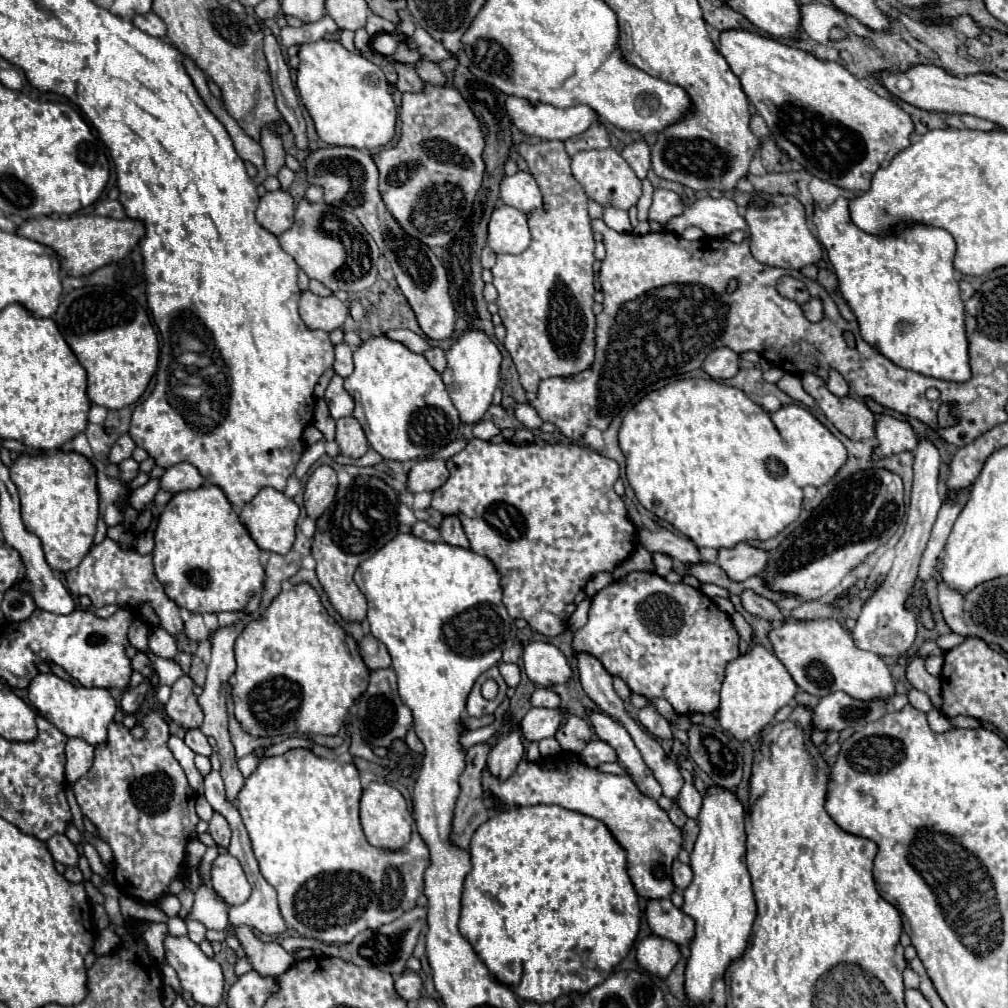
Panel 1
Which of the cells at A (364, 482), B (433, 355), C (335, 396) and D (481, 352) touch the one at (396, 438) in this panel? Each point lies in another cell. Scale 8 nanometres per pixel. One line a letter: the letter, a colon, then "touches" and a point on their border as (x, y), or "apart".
A: apart
B: touches (431, 365)
C: touches (348, 395)
D: touches (450, 398)

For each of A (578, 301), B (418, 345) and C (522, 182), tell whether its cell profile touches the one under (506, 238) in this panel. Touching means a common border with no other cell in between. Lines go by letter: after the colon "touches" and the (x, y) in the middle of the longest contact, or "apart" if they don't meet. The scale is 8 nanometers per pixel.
A: touches (528, 244)
B: apart
C: touches (515, 207)

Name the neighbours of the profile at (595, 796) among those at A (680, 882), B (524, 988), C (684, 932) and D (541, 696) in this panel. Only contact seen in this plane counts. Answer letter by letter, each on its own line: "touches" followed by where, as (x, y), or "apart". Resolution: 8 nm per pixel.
A: touches (671, 875)
B: touches (596, 819)
C: touches (658, 899)
D: apart

